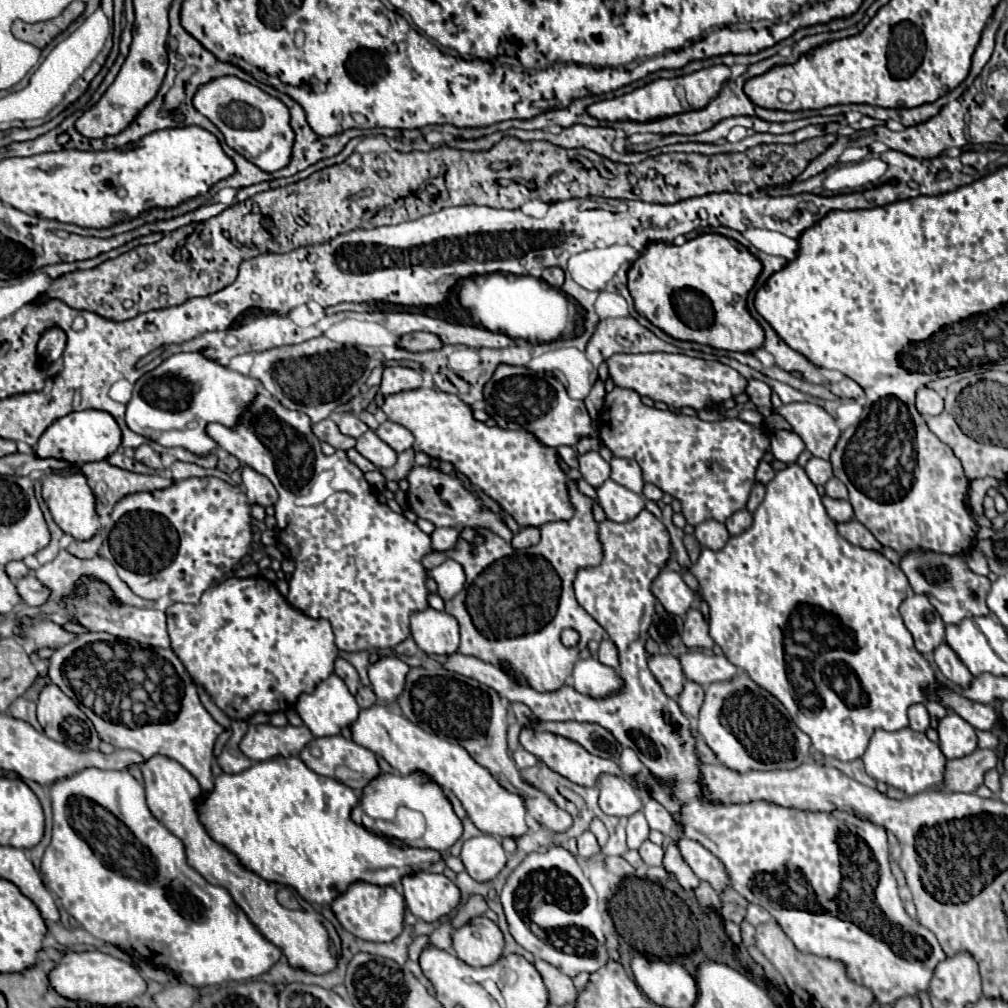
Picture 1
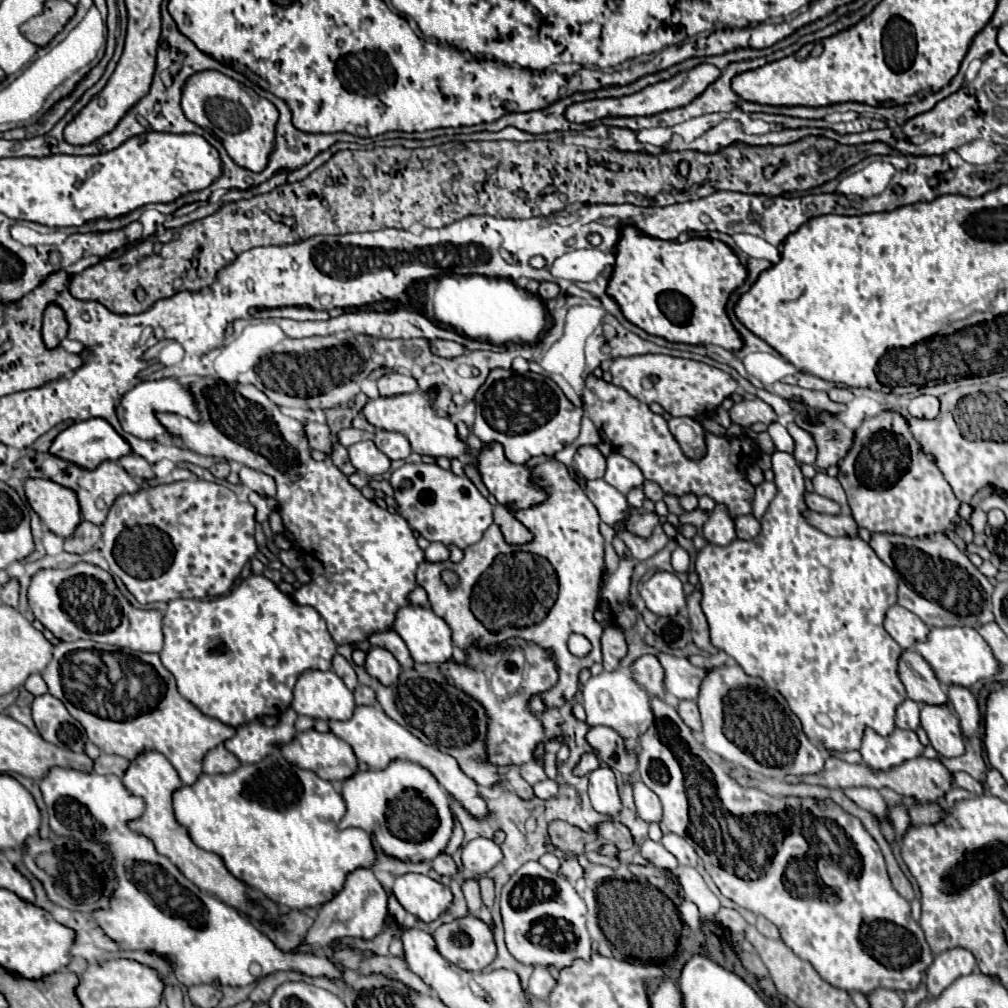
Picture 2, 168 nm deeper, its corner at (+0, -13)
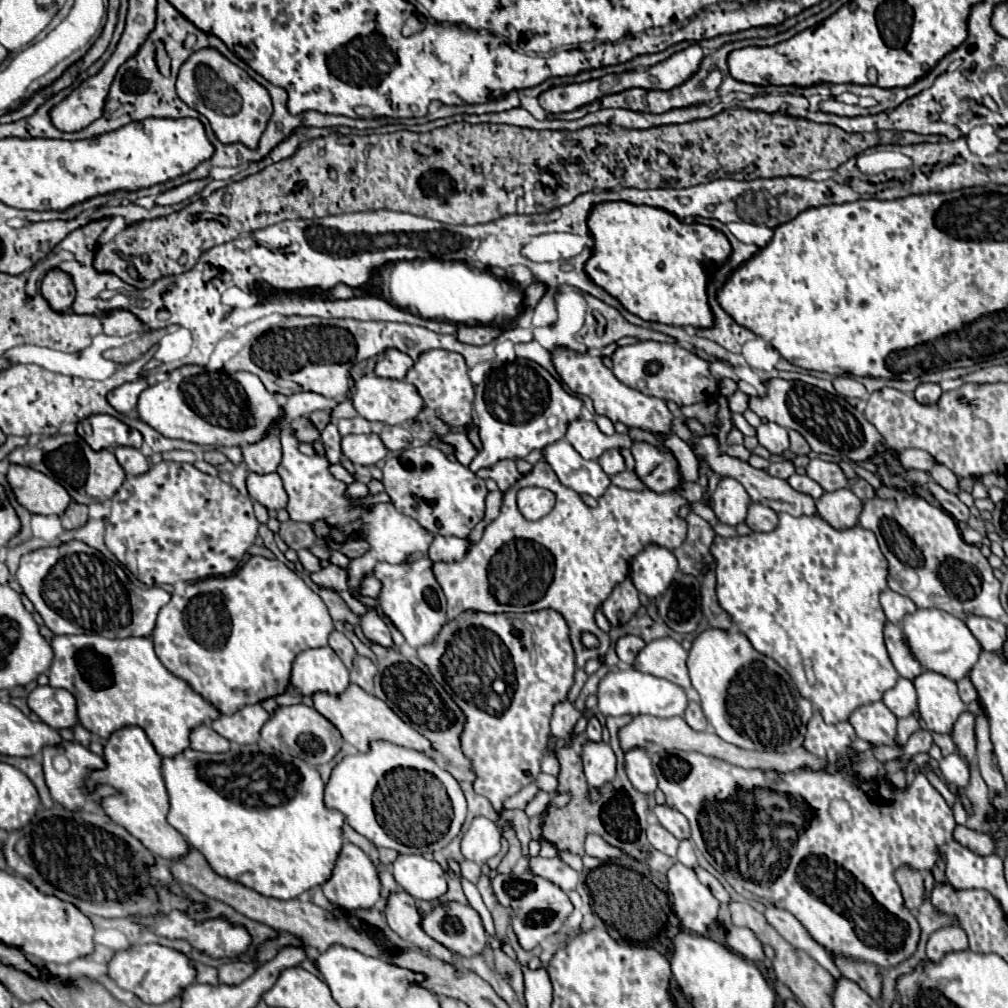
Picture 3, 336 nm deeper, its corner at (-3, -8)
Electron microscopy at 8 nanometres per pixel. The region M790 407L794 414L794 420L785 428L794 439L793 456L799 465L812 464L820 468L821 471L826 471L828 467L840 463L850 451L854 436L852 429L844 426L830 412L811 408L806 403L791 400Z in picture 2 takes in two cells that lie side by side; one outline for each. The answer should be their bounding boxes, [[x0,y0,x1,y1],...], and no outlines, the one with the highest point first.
[[790,400,854,471],[785,421,818,465]]

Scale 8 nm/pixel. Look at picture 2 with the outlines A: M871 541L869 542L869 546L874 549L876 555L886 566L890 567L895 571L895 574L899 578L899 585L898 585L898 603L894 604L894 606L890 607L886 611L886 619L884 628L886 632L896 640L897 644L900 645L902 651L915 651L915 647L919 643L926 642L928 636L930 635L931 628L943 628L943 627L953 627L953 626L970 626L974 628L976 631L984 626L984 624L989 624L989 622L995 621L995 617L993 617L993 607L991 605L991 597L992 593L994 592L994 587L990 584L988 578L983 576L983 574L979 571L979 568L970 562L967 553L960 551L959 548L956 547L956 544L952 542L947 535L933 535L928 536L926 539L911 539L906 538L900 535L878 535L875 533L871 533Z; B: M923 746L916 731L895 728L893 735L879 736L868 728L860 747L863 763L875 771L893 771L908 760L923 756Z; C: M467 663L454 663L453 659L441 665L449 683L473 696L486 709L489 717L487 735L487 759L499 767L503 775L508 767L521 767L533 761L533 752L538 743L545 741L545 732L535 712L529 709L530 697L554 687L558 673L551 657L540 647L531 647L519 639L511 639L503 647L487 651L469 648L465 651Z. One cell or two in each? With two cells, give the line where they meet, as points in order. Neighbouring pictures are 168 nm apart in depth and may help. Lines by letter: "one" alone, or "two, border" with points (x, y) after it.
A: two, border (897, 604), (899, 603), (909, 609), (930, 628)
B: one
C: one

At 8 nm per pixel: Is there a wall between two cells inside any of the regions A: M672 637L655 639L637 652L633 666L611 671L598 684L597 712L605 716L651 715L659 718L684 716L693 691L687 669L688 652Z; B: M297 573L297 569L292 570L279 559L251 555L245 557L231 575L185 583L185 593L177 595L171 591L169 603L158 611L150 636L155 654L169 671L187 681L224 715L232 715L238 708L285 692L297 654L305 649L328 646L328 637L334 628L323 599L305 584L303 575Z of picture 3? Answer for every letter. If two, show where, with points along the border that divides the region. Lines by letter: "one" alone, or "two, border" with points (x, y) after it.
A: two, border (631, 667), (642, 673), (671, 680), (690, 691)
B: one

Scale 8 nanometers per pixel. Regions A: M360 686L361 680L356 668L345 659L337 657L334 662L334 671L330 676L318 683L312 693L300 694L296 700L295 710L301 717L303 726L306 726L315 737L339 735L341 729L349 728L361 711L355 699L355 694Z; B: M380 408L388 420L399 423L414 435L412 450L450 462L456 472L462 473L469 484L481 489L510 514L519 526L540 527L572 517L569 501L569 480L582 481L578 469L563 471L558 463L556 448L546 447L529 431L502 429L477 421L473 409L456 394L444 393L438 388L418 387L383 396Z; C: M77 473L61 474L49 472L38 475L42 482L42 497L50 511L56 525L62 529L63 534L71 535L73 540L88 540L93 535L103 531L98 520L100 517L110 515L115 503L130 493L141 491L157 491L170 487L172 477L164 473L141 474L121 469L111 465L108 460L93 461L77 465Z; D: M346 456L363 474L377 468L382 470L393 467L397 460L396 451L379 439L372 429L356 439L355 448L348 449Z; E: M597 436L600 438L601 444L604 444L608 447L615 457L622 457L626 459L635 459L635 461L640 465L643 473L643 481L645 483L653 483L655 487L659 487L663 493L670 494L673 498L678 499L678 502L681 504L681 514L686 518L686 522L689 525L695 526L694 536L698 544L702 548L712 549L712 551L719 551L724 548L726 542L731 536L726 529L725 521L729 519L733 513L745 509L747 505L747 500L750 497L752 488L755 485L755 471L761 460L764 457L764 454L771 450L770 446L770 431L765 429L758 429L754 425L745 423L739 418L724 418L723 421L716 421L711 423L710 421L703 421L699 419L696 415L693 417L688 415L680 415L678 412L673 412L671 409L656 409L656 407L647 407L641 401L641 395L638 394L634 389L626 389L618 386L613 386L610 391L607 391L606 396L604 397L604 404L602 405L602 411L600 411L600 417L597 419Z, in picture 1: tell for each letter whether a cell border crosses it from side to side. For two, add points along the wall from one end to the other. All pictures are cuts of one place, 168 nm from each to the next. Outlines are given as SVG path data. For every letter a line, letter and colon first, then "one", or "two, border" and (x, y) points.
A: two, border (332, 672), (344, 683), (354, 694)
B: one
C: two, border (78, 471), (85, 478), (93, 494), (94, 508), (98, 515)
D: two, border (355, 447), (365, 457), (376, 468)
E: two, border (724, 523), (714, 518), (708, 518), (695, 526)

